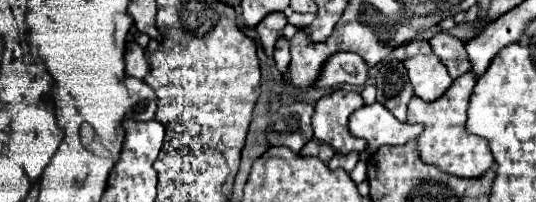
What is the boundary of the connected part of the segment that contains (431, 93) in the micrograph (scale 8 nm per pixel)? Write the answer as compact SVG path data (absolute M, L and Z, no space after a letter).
M418 54L414 58L406 58L404 66L408 70L408 78L414 86L414 94L426 102L440 98L452 84L446 66L434 54Z

